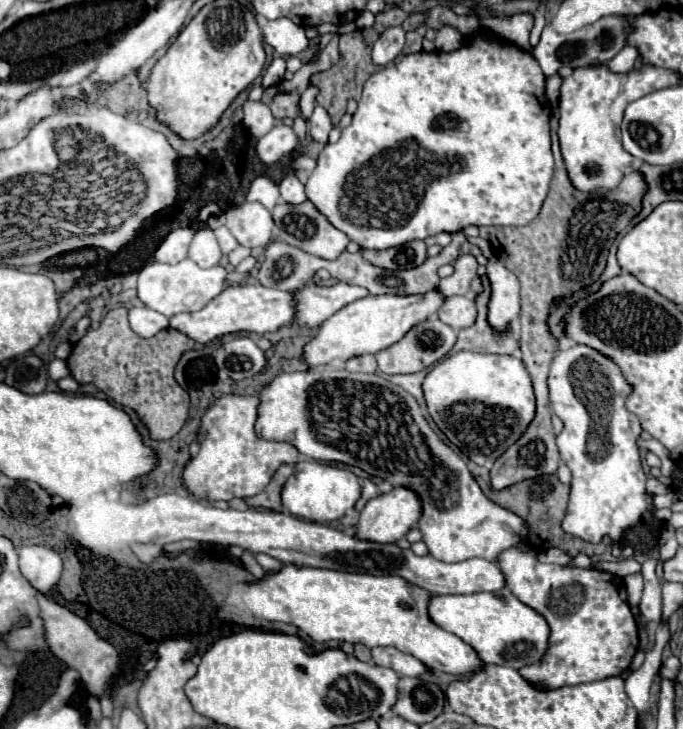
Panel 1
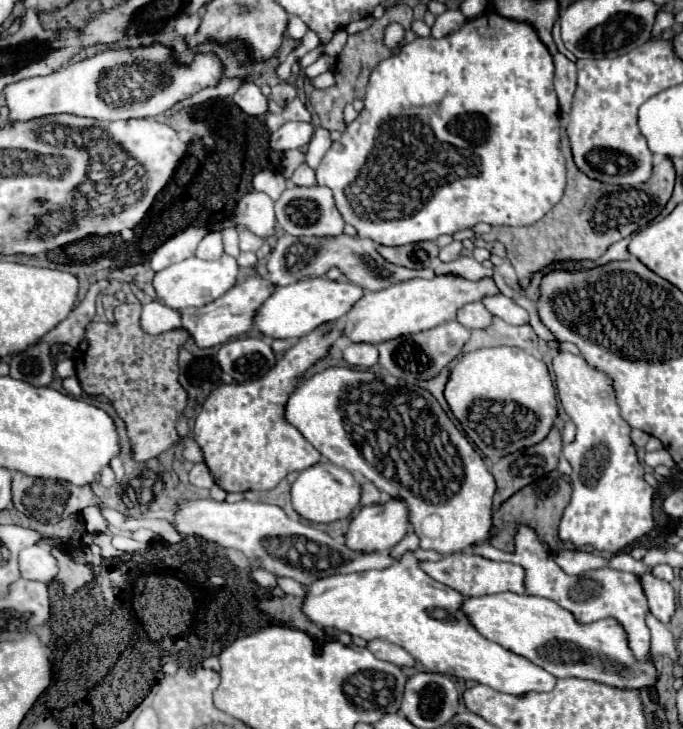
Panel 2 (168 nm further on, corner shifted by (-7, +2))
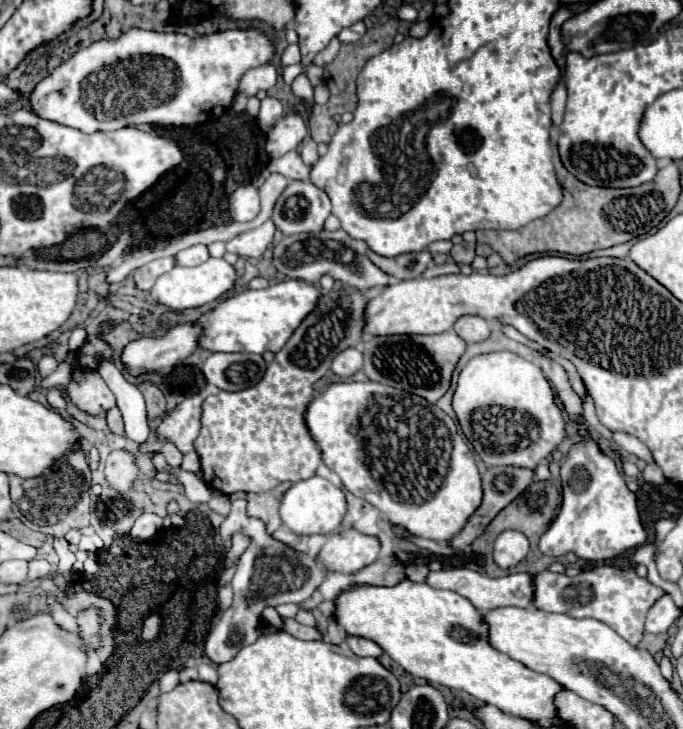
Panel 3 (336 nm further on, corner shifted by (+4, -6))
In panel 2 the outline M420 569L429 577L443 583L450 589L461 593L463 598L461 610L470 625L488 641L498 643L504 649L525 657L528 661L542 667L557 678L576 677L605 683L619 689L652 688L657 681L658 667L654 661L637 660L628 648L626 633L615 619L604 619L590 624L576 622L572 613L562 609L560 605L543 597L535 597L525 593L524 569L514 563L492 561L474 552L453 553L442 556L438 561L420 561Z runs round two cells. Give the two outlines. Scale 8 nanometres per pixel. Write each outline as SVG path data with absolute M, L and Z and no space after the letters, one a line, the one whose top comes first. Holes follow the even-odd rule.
M471 551L445 555L438 561L420 561L418 565L429 577L443 583L447 587L450 587L450 589L455 589L463 597L494 595L495 593L506 591L518 594L525 593L525 573L520 565L492 561Z
M506 591L494 595L464 597L462 613L488 641L525 657L557 678L576 677L605 683L619 689L652 688L657 681L654 661L637 660L628 648L626 633L615 619L590 624L576 622L572 613L543 597Z

